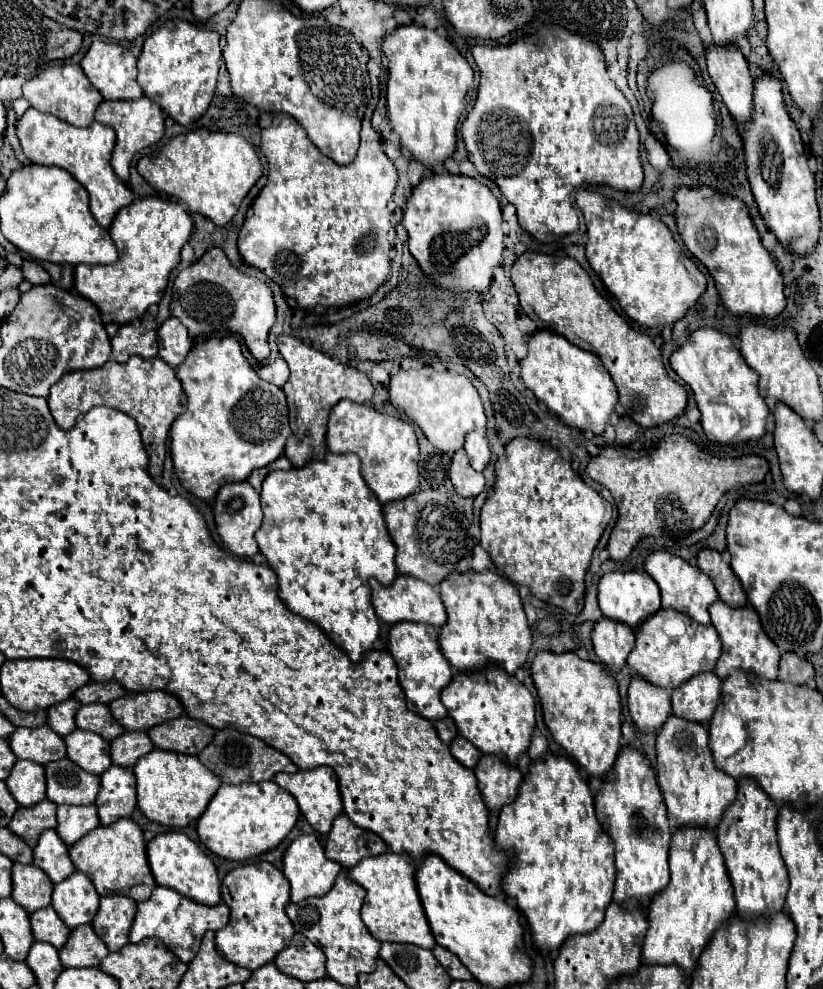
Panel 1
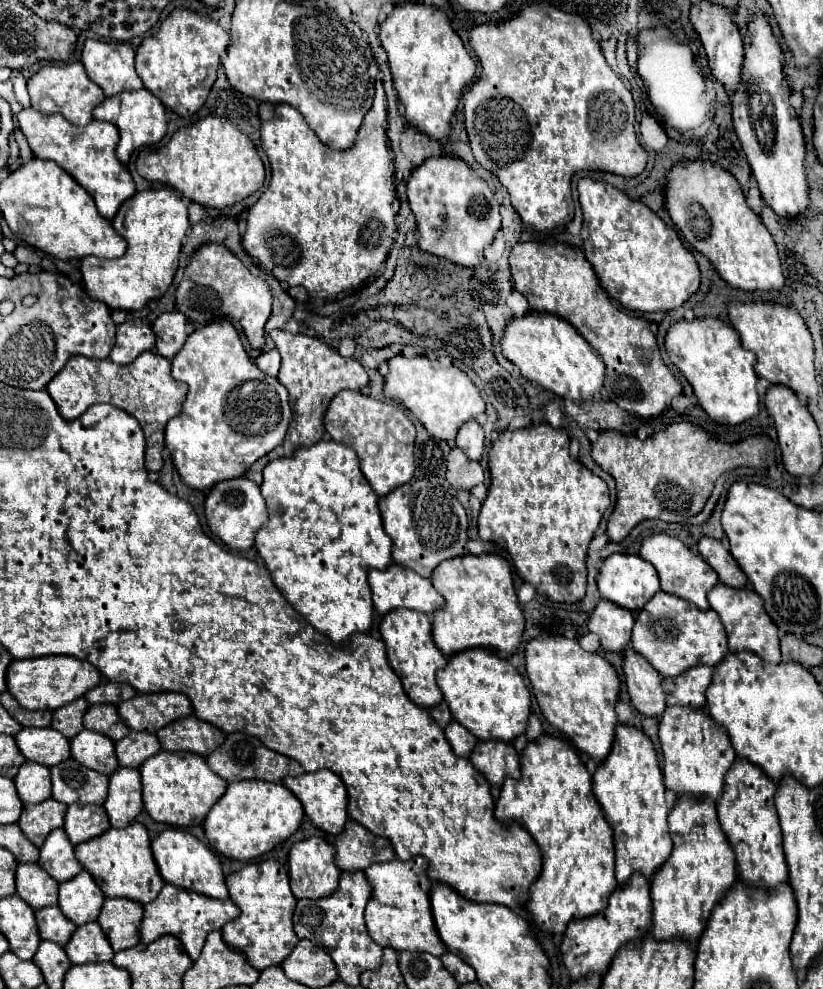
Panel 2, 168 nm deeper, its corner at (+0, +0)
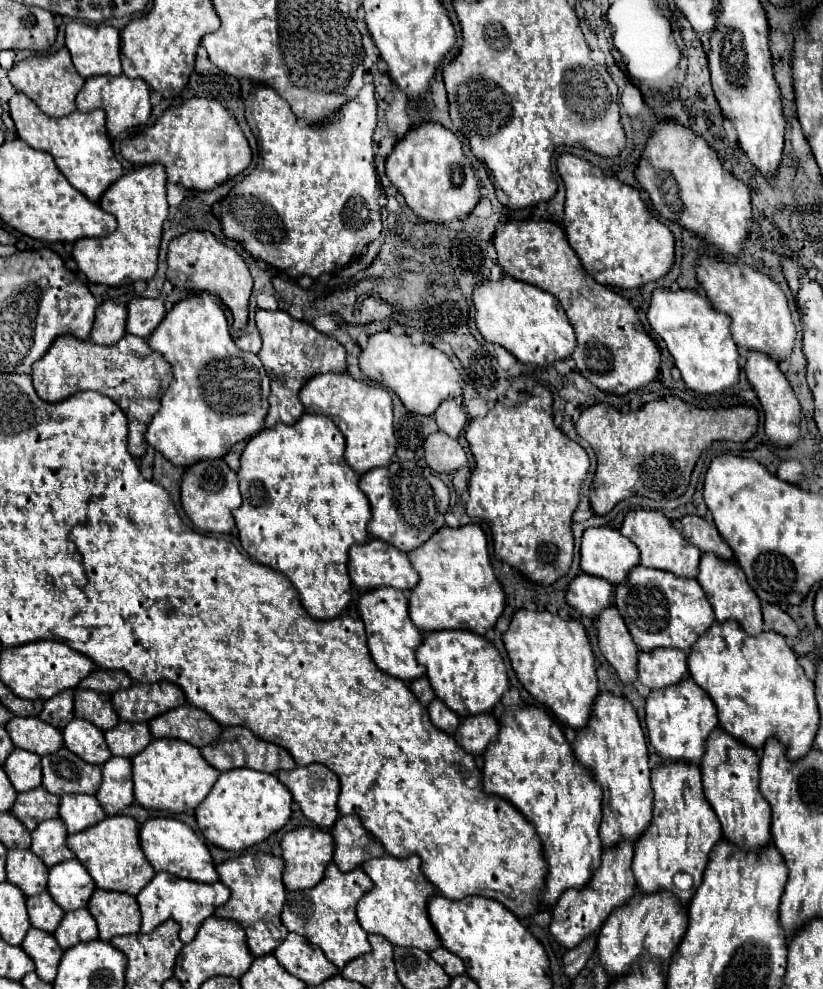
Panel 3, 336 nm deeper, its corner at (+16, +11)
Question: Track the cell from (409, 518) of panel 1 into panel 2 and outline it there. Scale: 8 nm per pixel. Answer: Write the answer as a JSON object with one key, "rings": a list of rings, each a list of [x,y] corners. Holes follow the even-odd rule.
{"rings":[[[412,479],[396,491],[384,495],[378,501],[382,523],[392,539],[392,559],[408,569],[414,569],[422,577],[430,577],[432,571],[446,559],[466,555],[468,541],[468,517],[456,495],[436,479]]]}

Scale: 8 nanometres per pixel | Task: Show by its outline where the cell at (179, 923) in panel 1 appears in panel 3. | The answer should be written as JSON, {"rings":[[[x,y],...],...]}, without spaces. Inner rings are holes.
{"rings":[[[158,872],[150,880],[150,884],[146,884],[140,890],[140,894],[136,896],[138,906],[140,906],[140,914],[142,914],[140,932],[148,934],[158,924],[162,924],[168,918],[172,918],[172,920],[176,920],[180,924],[180,940],[184,944],[188,944],[196,936],[196,930],[200,928],[200,924],[206,918],[210,918],[218,906],[226,904],[228,898],[230,898],[230,890],[222,882],[200,884],[200,882],[192,882],[192,880],[182,880],[182,878],[166,874],[166,872]]]}

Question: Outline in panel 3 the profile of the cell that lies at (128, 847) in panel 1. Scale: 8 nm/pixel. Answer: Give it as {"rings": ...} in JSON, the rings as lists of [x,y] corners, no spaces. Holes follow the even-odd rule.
{"rings":[[[126,814],[104,818],[100,824],[94,824],[78,834],[70,834],[66,838],[66,846],[88,870],[96,882],[96,888],[102,890],[116,890],[136,896],[136,892],[140,892],[140,888],[144,888],[156,874],[138,844],[138,822]]]}

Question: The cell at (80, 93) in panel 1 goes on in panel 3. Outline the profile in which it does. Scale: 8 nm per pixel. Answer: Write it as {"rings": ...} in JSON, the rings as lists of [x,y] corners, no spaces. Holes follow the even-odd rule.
{"rings":[[[62,48],[54,54],[48,54],[48,56],[32,56],[32,58],[26,58],[22,62],[14,64],[14,68],[8,72],[8,78],[18,92],[26,94],[40,110],[44,110],[48,116],[54,116],[54,118],[66,116],[76,110],[74,98],[86,82],[76,72],[76,68],[70,60],[70,52],[66,48]]]}

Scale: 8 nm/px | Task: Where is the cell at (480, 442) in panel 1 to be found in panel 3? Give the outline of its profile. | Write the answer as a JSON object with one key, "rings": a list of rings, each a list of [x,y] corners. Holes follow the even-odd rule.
{"rings":[[[446,400],[440,404],[440,408],[434,412],[436,424],[442,432],[446,432],[450,438],[458,438],[458,434],[468,424],[468,416],[460,404],[454,400]]]}

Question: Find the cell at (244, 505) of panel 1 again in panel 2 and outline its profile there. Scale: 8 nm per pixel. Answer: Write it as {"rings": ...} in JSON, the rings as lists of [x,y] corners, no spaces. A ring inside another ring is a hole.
{"rings":[[[238,477],[238,479],[228,479],[224,483],[216,483],[216,487],[212,487],[210,493],[206,495],[204,509],[206,509],[210,531],[236,551],[250,549],[254,545],[256,531],[268,519],[266,503],[264,503],[264,497],[260,495],[260,487],[248,477]]]}

